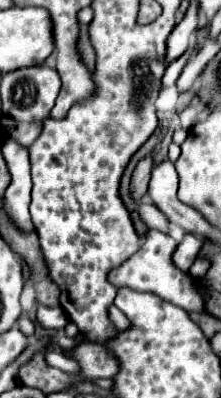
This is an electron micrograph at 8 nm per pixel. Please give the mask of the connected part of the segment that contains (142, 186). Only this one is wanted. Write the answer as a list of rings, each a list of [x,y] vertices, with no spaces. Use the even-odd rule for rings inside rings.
[[[145,157],[137,163],[135,171],[133,171],[133,177],[131,177],[131,197],[139,203],[145,193],[147,193],[147,183],[149,183],[149,171],[151,171],[151,157]]]

